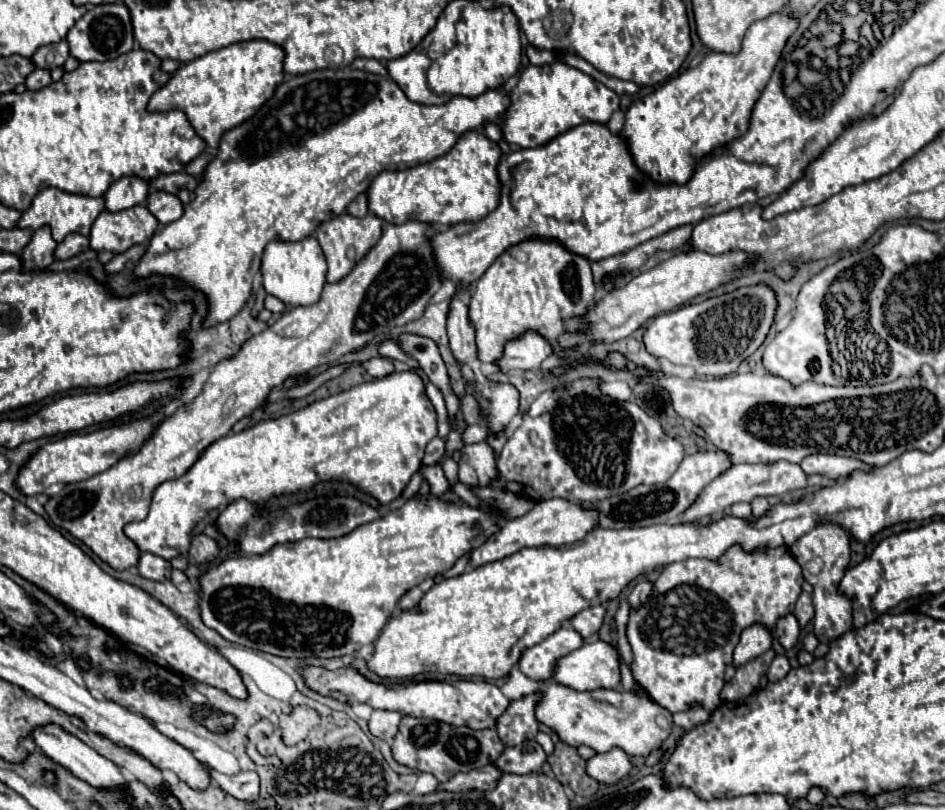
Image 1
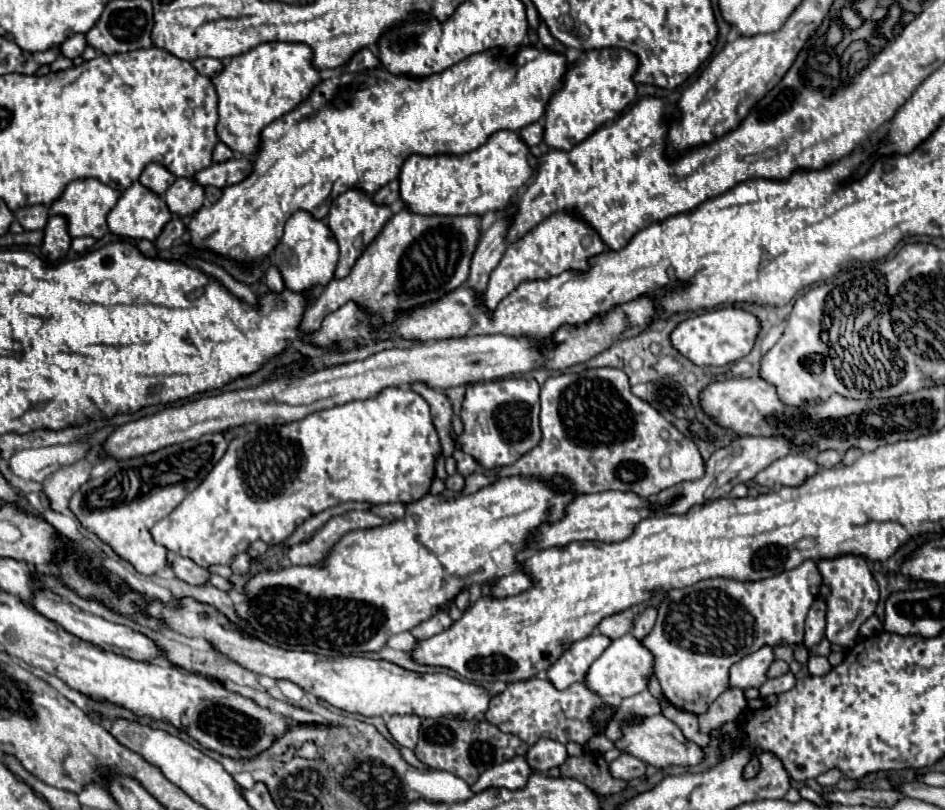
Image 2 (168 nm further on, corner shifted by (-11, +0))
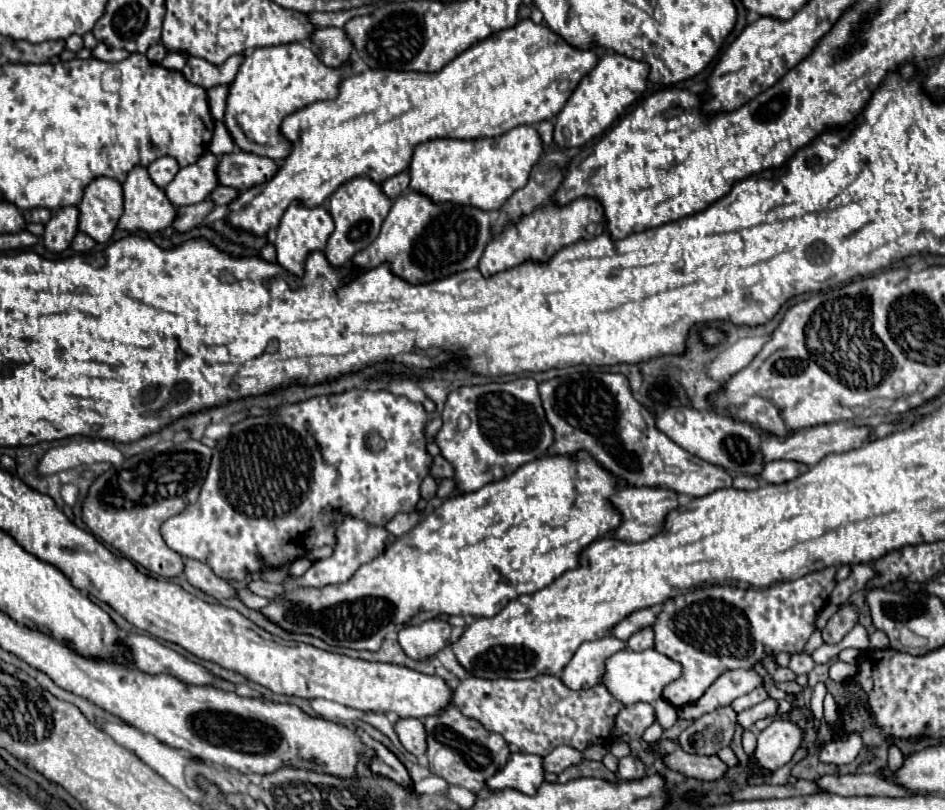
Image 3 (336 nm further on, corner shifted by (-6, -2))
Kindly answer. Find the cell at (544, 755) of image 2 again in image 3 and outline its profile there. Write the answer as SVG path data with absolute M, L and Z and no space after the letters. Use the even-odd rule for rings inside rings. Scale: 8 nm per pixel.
M557 746L549 756L543 758L543 766L547 772L561 774L569 766L577 766L583 762L583 754L571 746Z

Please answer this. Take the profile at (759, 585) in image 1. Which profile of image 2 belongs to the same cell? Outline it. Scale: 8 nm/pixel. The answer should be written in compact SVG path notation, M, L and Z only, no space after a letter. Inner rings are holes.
M814 560L802 562L794 570L764 578L760 582L738 582L732 578L710 578L700 580L688 588L672 588L658 606L658 618L652 632L642 640L654 656L654 674L660 680L664 698L690 714L706 714L710 704L730 686L730 666L742 660L746 654L760 646L778 644L802 644L804 618L812 606L822 578Z

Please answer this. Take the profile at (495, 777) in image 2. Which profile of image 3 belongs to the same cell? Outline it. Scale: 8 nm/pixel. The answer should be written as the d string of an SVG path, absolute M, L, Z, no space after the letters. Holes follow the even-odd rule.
M511 754L505 768L501 768L493 778L487 780L491 790L513 788L523 794L535 794L543 784L543 758L535 754Z

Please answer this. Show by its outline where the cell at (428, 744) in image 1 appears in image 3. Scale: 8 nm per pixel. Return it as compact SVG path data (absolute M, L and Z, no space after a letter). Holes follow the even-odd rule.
M449 704L441 714L423 718L427 730L427 756L429 770L445 778L451 786L461 786L479 794L485 790L485 782L497 774L509 758L509 746L501 734L485 730L479 722L463 716L455 704Z

